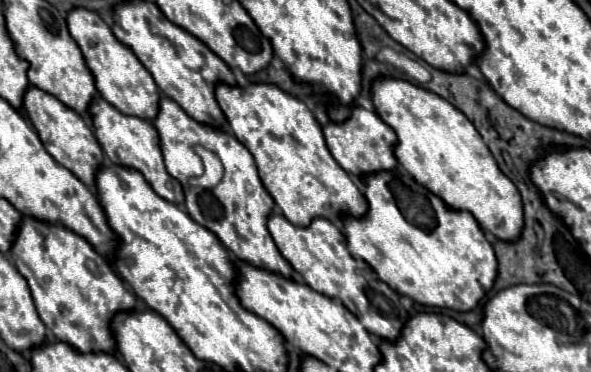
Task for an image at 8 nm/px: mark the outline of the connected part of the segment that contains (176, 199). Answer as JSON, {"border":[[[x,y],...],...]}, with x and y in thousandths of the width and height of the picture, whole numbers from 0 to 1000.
{"border":[[[161,266],[151,288],[154,304],[154,325],[161,341],[161,363],[164,379],[171,384],[178,417],[208,449],[218,449],[225,460],[235,460],[249,492],[262,508],[266,524],[272,524],[276,535],[289,540],[289,546],[310,546],[313,524],[306,513],[306,497],[283,465],[279,454],[279,433],[276,433],[276,406],[272,406],[272,384],[269,384],[269,358],[262,352],[262,336],[252,325],[242,325],[235,315],[218,315],[201,304],[191,282],[184,282],[178,266]]]}

